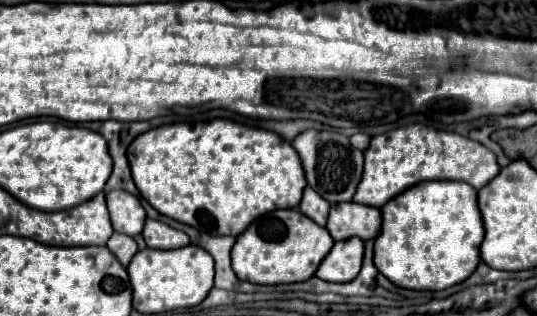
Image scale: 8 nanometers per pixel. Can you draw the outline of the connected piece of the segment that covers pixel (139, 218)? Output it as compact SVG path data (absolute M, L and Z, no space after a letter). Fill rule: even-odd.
M111 190L105 196L113 228L127 236L141 234L145 224L145 208L141 206L139 198L127 190Z

